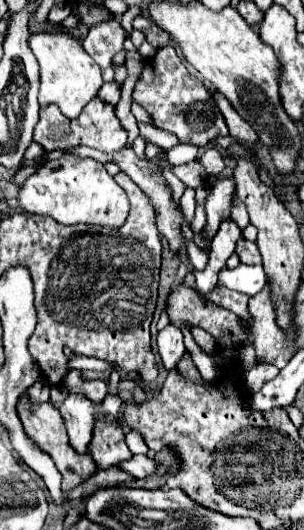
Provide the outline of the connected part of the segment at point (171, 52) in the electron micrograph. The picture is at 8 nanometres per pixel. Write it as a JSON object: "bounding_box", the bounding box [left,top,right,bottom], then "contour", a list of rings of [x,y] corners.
{"bounding_box":[132,45,227,147],"contour":[[[173,45],[161,47],[153,59],[145,61],[143,73],[135,83],[132,98],[147,113],[151,113],[151,117],[157,121],[157,127],[175,133],[183,143],[193,143],[201,147],[207,145],[213,137],[227,135],[227,125],[221,111],[213,103],[205,85],[185,69]]]}

